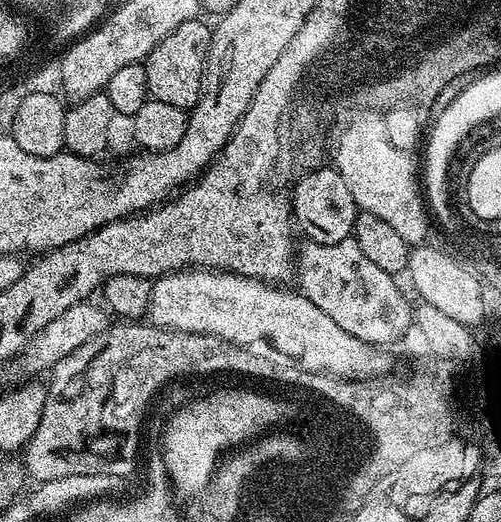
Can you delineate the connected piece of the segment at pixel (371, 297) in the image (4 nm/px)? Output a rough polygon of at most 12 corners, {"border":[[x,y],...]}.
{"border":[[352,238],[305,242],[300,291],[374,346],[396,345],[413,307]]}

